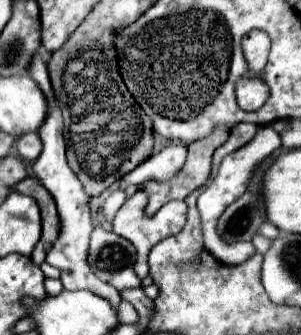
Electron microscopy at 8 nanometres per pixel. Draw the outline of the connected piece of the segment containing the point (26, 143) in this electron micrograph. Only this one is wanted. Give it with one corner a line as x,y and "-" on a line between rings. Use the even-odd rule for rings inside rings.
26,133
24,137
20,137
16,141
16,147
18,147
20,157
30,161
30,163
36,161
40,157
40,153
42,153
42,141
40,141
38,133

